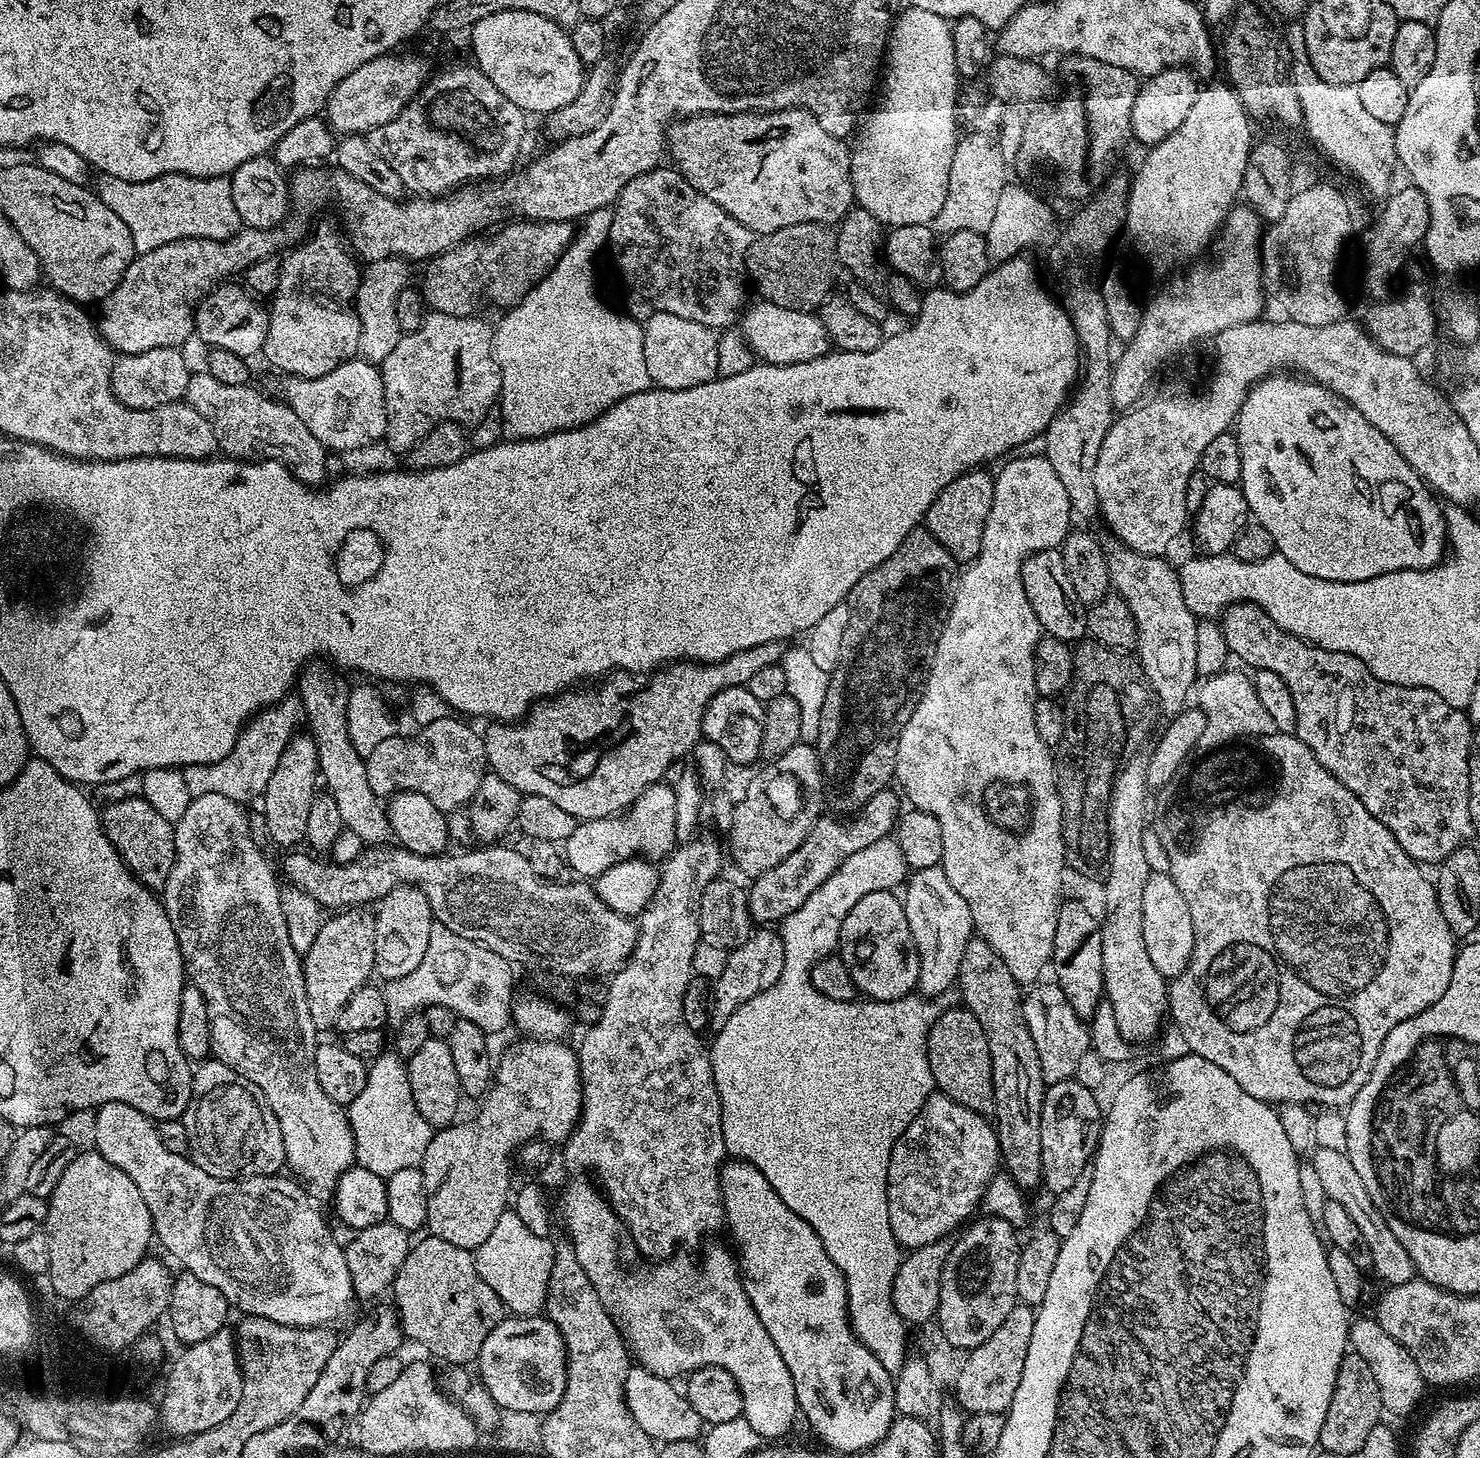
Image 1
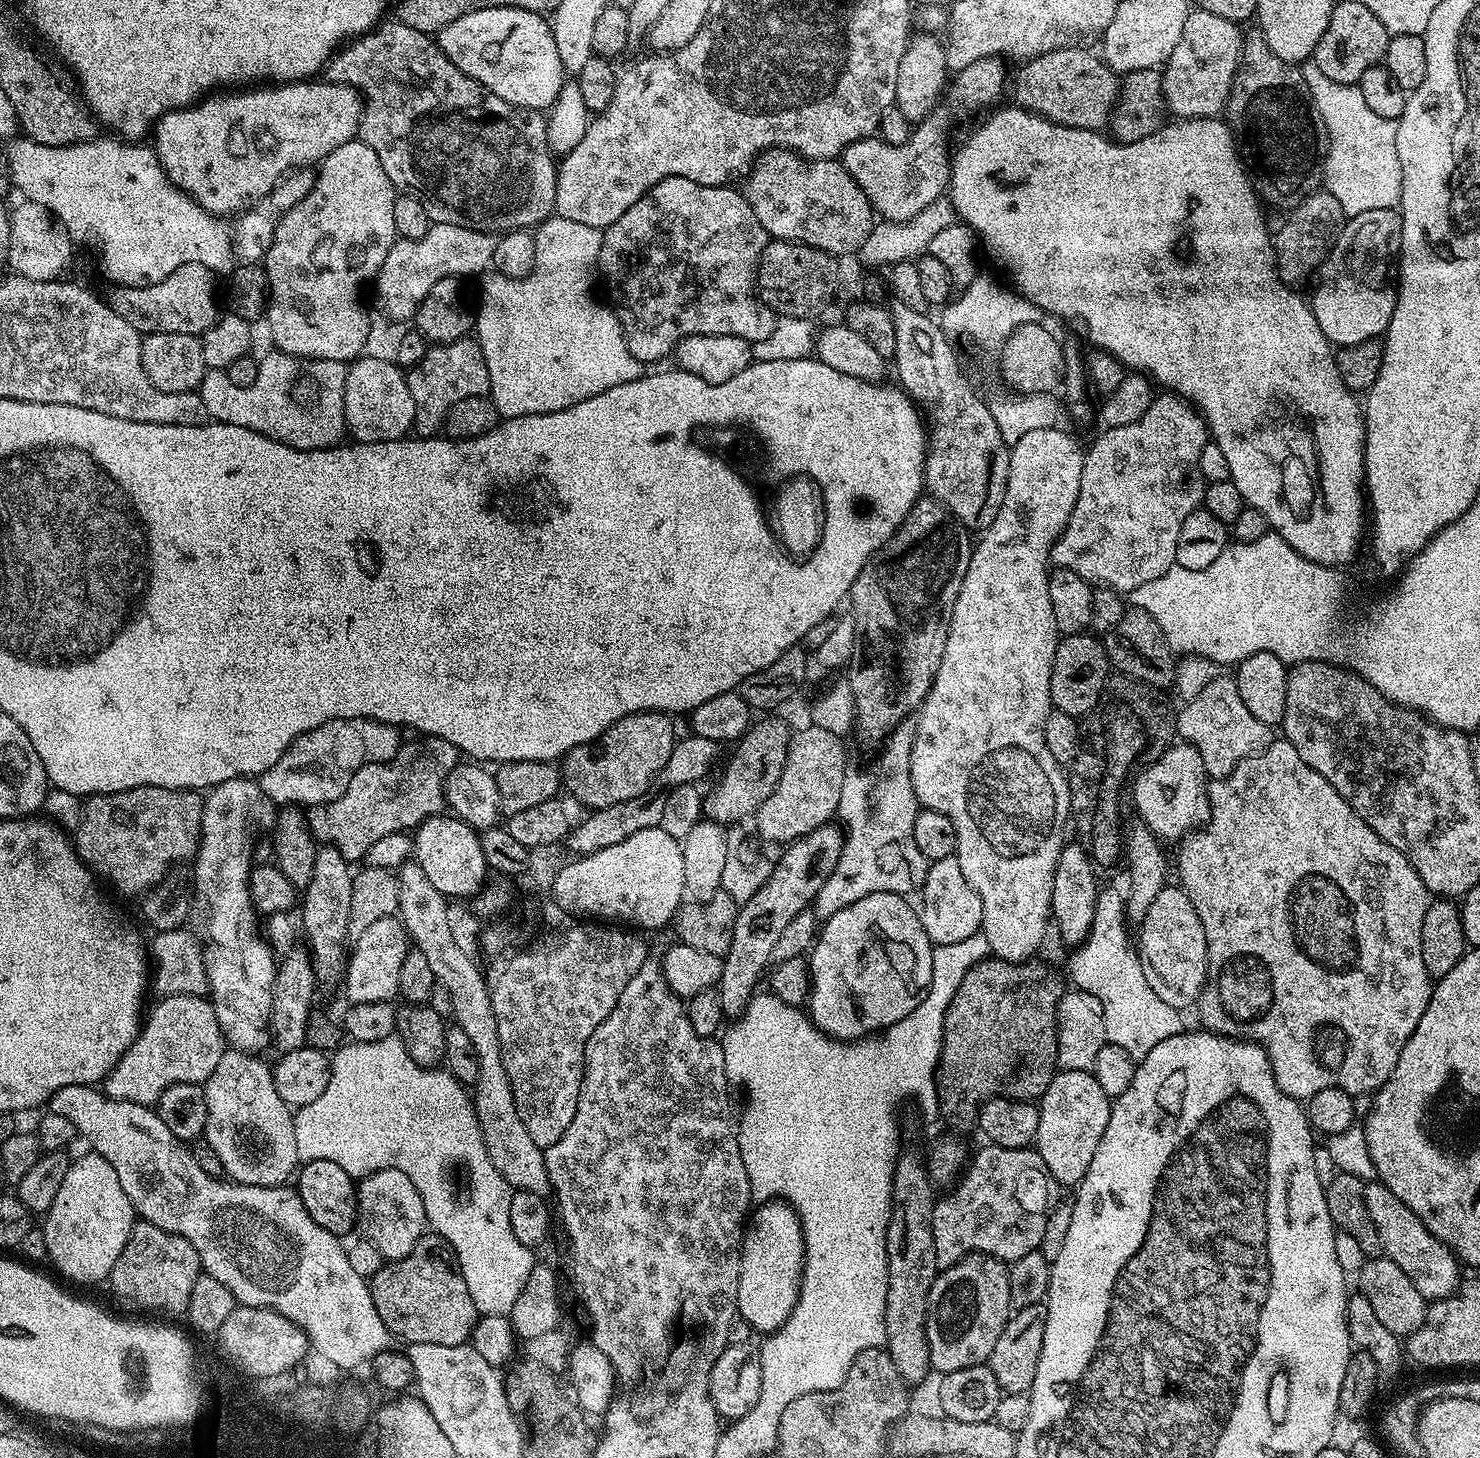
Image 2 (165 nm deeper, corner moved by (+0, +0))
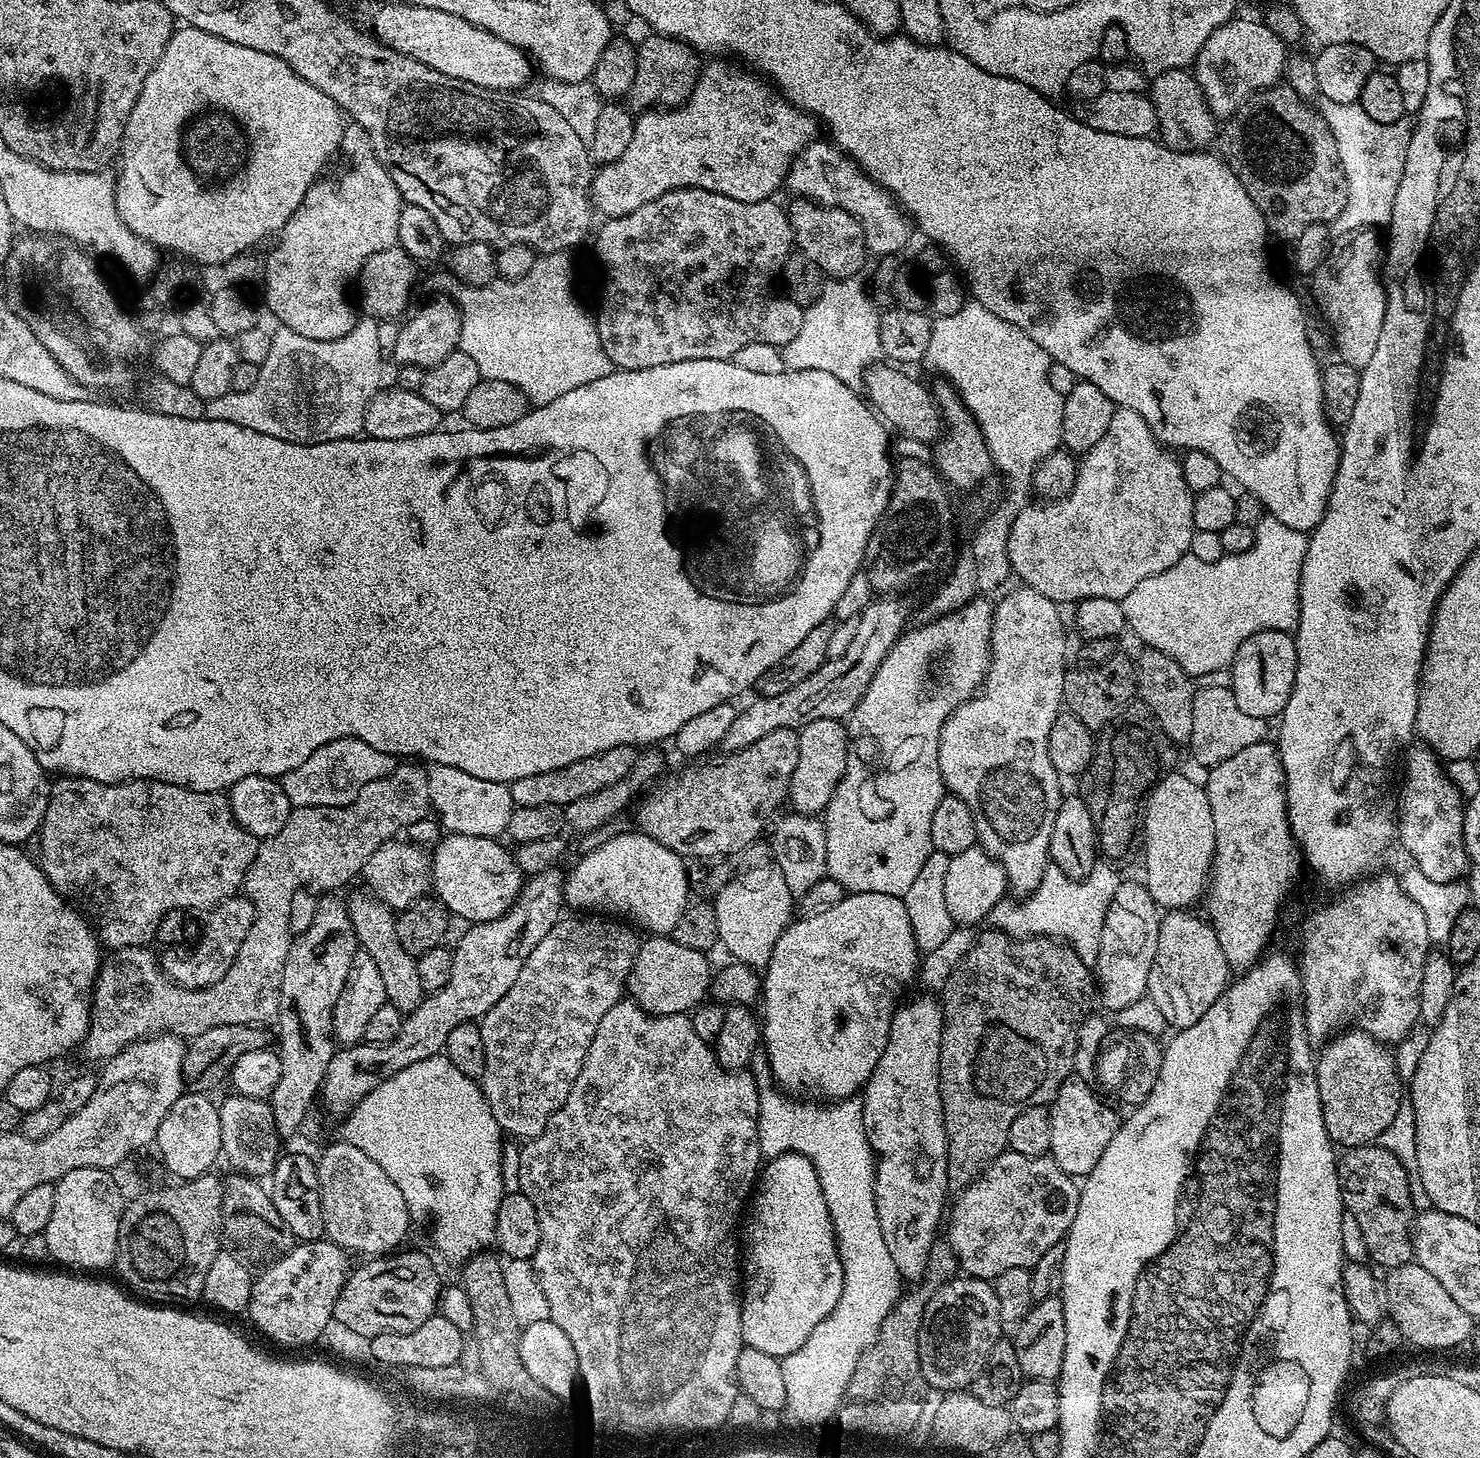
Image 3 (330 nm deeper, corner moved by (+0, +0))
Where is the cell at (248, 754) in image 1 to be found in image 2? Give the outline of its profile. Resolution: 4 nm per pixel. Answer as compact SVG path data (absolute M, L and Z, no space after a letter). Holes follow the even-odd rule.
M332 719L300 735L270 770L257 777L257 784L277 806L329 804L345 793L350 778L363 765L384 763L397 753L402 743L398 732L395 725L372 719Z

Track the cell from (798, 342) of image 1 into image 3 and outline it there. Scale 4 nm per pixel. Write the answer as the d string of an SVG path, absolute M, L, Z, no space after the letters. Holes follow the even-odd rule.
M877 362L864 373L863 387L868 388L869 394L872 395L871 407L893 429L896 427L900 434L925 446L931 445L940 439L942 433L940 407L936 404L935 395L929 389L927 392L918 381L911 380L904 372L907 371L895 363Z

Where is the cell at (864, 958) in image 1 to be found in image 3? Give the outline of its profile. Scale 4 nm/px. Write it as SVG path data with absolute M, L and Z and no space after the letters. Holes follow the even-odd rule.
M853 892L845 895L844 900L838 902L838 906L834 906L830 910L804 914L799 918L793 919L785 932L778 938L773 953L770 954L768 965L762 972L762 1005L764 1004L762 1048L763 1051L768 1051L766 1059L769 1068L772 1069L773 1081L783 1089L800 1094L803 1088L813 1088L820 1095L817 1097L823 1098L825 1101L847 1100L855 1097L868 1083L870 1074L874 1074L874 1066L878 1066L878 1058L882 1058L882 1050L886 1050L886 1042L890 1038L892 1019L902 1000L900 995L903 994L904 987L911 980L917 979L922 952L916 946L914 930L911 929L907 908L903 899L898 896Z

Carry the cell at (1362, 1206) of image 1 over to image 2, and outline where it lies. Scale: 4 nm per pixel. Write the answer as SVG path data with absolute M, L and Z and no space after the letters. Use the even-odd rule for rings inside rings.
M1372 1182L1365 1187L1364 1197L1366 1206L1370 1210L1370 1218L1374 1221L1374 1230L1378 1230L1378 1238L1384 1243L1383 1255L1394 1262L1394 1266L1402 1266L1406 1278L1414 1282L1418 1294L1422 1294L1425 1301L1431 1302L1451 1296L1462 1283L1462 1265L1449 1248L1446 1247L1398 1198L1385 1184Z

